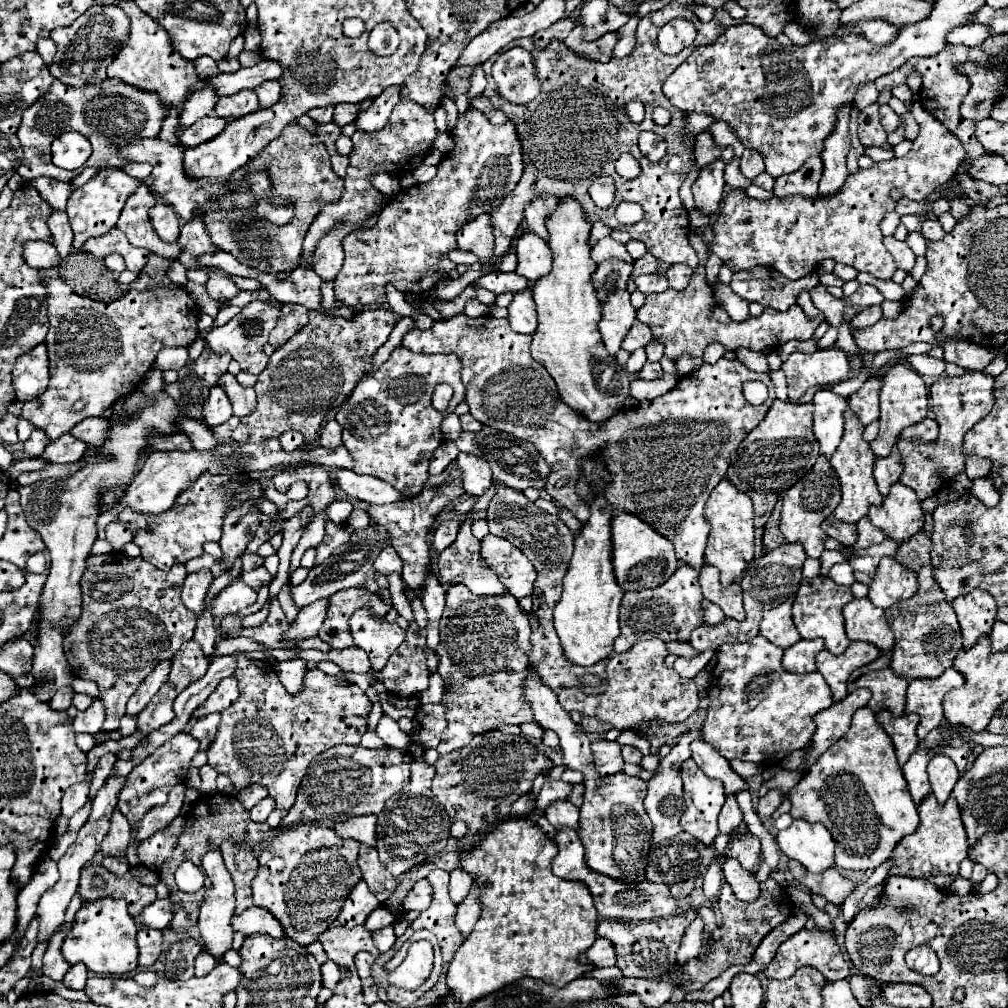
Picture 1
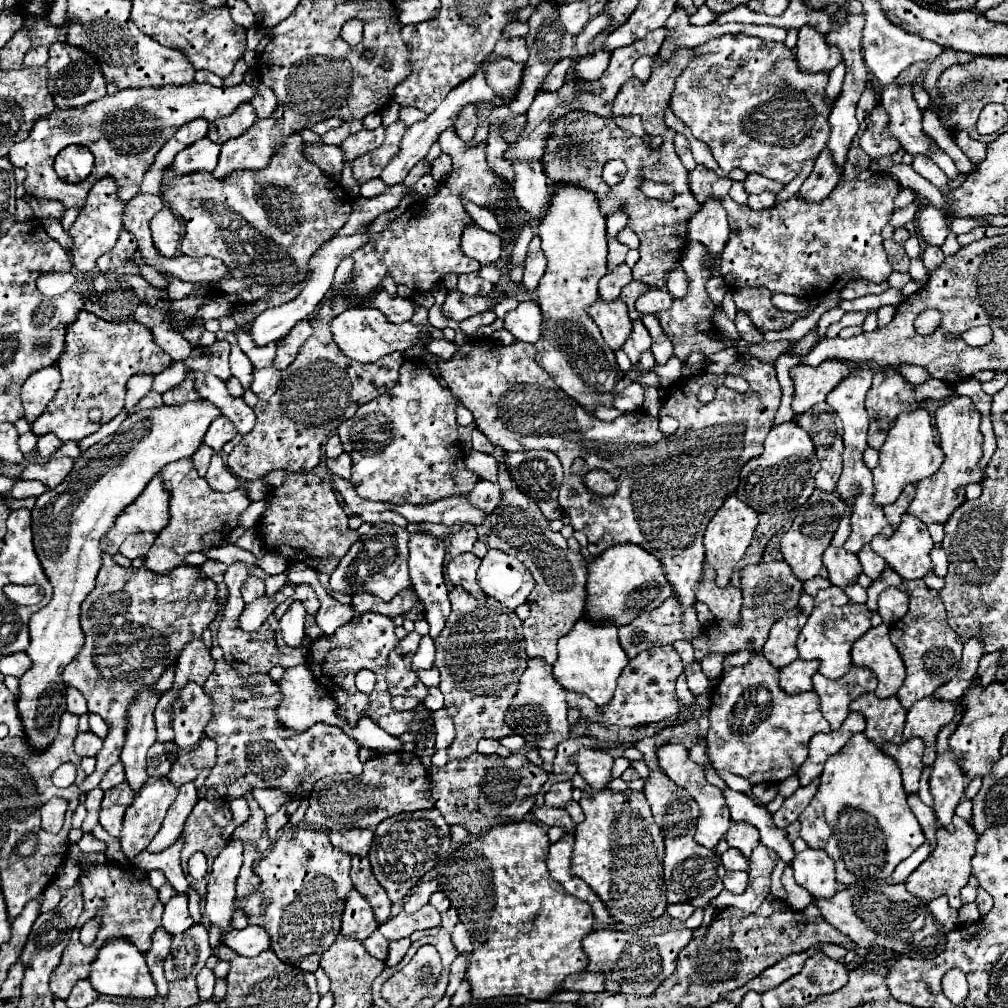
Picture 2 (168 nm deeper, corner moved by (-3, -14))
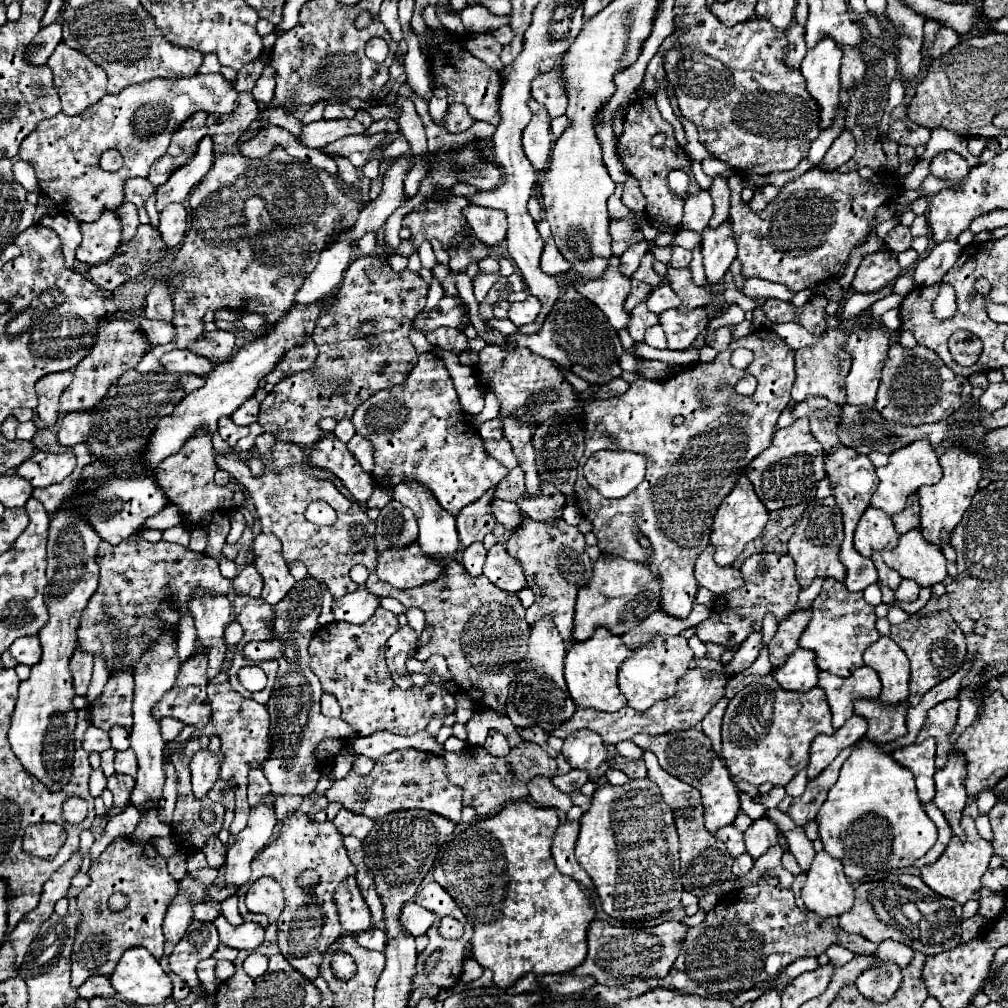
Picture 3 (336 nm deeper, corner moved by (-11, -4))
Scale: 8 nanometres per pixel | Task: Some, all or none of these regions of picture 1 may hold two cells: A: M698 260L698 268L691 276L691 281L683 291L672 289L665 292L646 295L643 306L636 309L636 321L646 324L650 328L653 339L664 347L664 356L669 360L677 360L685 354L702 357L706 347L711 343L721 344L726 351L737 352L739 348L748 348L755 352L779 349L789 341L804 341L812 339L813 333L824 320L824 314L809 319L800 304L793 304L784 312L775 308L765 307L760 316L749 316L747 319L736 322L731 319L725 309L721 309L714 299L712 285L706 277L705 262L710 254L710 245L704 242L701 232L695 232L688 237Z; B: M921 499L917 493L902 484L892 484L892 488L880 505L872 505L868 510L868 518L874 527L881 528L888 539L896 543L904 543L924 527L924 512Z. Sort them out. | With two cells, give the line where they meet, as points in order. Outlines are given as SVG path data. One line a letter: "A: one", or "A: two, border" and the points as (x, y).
A: one
B: one

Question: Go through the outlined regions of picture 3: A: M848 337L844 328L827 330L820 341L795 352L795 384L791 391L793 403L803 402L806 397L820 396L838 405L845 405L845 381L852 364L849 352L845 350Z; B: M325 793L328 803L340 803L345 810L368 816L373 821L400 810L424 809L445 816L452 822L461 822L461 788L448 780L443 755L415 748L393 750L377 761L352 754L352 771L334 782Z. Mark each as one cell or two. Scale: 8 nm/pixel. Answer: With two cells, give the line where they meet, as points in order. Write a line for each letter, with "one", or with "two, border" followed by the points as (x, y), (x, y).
A: one
B: two, border (375, 761), (369, 772), (364, 775), (352, 771)

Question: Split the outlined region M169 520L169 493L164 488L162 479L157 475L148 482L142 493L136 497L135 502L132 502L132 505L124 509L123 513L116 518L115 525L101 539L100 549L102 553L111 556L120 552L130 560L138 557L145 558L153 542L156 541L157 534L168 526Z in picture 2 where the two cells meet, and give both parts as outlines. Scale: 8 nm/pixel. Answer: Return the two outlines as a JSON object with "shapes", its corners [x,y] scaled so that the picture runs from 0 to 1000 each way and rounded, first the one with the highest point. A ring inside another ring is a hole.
{"shapes":[[[[156,471],[147,478],[134,498],[115,514],[114,521],[100,535],[99,545],[101,549],[113,552],[129,530],[149,528],[156,531],[167,522],[168,516],[168,489]]],[[[138,528],[135,530],[129,530],[124,534],[123,539],[118,544],[119,550],[129,556],[133,556],[137,553],[144,554],[147,551],[149,543],[152,538],[155,537],[156,531],[149,528]]]]}

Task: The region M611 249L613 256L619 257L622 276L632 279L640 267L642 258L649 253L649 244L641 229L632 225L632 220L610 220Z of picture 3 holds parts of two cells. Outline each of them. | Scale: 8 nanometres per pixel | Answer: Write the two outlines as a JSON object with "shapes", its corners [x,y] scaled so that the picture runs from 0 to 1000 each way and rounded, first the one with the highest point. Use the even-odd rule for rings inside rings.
{"shapes":[[[[605,218],[606,247],[608,254],[617,254],[623,246],[639,237],[636,227],[627,223],[627,218]]],[[[641,237],[618,250],[617,254],[614,254],[614,267],[617,274],[627,277],[629,270],[635,265],[637,256],[644,250],[644,242]]]]}

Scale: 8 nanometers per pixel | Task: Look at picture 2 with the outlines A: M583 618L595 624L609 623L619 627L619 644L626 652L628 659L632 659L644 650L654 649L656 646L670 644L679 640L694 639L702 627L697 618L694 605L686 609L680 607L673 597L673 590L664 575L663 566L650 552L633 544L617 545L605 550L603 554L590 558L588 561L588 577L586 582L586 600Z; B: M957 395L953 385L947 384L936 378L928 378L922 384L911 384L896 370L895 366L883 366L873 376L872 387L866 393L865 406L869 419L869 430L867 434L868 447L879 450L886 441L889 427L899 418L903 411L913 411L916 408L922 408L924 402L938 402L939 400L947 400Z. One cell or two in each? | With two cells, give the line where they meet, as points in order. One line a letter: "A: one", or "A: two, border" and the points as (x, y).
A: two, border (672, 595), (653, 609), (640, 613), (630, 622), (619, 627)
B: one

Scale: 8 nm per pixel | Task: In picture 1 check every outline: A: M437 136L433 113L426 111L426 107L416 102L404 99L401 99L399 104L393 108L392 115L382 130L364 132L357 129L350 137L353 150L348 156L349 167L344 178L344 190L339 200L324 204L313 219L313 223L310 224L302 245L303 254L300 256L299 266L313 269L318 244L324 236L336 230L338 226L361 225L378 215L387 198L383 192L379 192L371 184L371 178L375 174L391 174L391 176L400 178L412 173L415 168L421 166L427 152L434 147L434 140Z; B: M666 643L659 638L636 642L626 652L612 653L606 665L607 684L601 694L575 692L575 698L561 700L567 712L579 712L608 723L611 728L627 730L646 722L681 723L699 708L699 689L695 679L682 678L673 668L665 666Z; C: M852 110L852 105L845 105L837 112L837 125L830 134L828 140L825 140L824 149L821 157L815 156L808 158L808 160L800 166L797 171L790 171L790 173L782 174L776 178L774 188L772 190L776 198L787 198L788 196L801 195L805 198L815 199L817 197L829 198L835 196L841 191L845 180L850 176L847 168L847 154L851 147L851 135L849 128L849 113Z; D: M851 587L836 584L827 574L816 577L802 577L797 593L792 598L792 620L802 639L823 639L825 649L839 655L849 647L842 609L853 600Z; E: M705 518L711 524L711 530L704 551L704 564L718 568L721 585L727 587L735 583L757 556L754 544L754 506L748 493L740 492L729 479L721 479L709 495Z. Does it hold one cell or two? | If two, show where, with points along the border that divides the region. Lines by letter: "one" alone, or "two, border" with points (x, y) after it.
A: one
B: one
C: two, border (820, 157), (822, 171), (817, 185), (818, 196)
D: one
E: one

